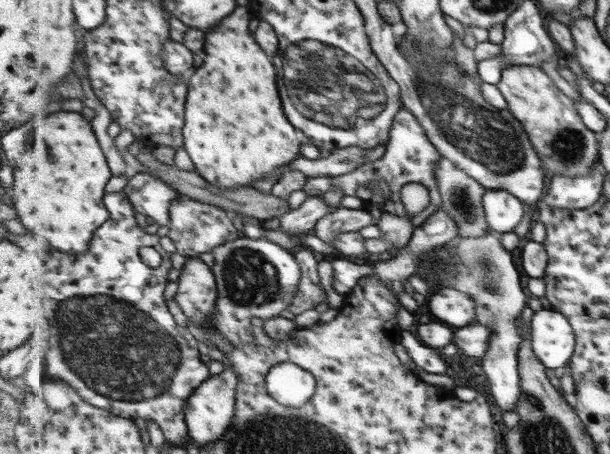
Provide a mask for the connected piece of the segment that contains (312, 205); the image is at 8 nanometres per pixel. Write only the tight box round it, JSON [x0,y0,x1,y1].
[280,196,334,239]

